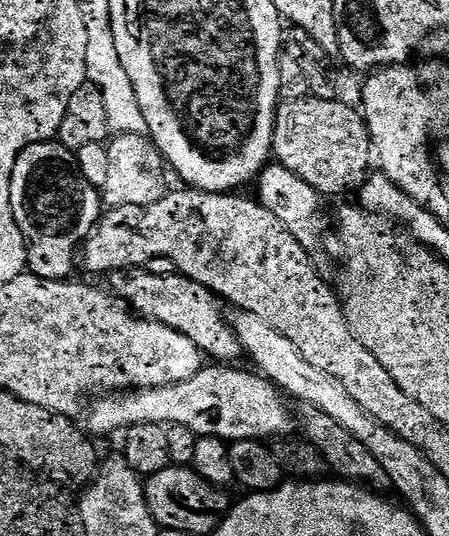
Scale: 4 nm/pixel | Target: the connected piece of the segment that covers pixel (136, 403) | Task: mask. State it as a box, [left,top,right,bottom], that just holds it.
[86,364,293,444]

